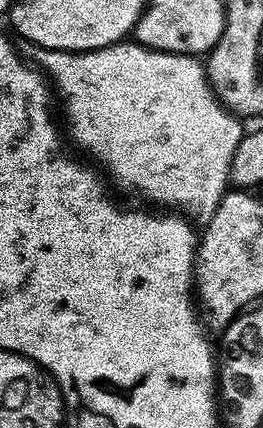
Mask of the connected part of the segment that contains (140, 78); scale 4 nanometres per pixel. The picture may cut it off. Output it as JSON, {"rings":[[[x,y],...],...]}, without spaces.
{"rings":[[[135,40],[115,42],[106,48],[98,48],[97,50],[78,51],[47,50],[41,46],[28,44],[23,47],[22,54],[25,59],[31,60],[43,71],[50,83],[51,89],[54,91],[55,97],[58,99],[59,105],[60,102],[64,105],[64,118],[72,125],[69,130],[66,130],[70,142],[70,137],[72,137],[72,142],[78,149],[85,150],[85,152],[89,154],[87,157],[91,159],[93,163],[103,167],[113,187],[116,185],[121,186],[124,190],[141,190],[150,201],[161,202],[161,204],[164,205],[161,207],[164,208],[175,208],[192,220],[197,220],[196,218],[200,218],[199,220],[206,220],[216,211],[218,204],[223,200],[225,194],[227,194],[230,189],[228,180],[230,164],[234,160],[234,152],[238,148],[238,144],[244,139],[246,126],[237,115],[233,114],[231,110],[227,110],[224,105],[220,103],[220,99],[216,97],[216,93],[212,91],[212,85],[208,82],[208,71],[205,63],[201,61],[199,57],[191,54],[158,52],[157,50],[151,50],[150,48],[141,46],[140,43]]]}

